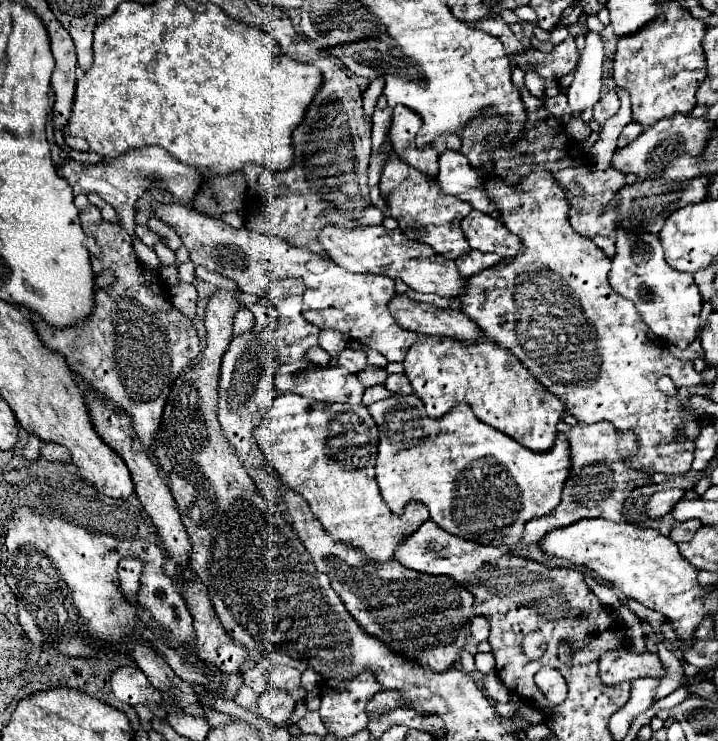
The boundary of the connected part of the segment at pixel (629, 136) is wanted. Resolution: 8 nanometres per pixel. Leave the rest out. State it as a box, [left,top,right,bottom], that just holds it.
[618,121,644,147]

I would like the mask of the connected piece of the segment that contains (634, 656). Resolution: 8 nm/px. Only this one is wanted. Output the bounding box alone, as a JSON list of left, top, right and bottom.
[598,649,664,685]

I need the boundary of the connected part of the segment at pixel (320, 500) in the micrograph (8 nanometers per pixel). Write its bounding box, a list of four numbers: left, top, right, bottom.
[254,393,428,563]

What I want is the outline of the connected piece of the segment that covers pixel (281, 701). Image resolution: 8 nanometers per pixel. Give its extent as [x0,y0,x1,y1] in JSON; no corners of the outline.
[258,687,294,725]

